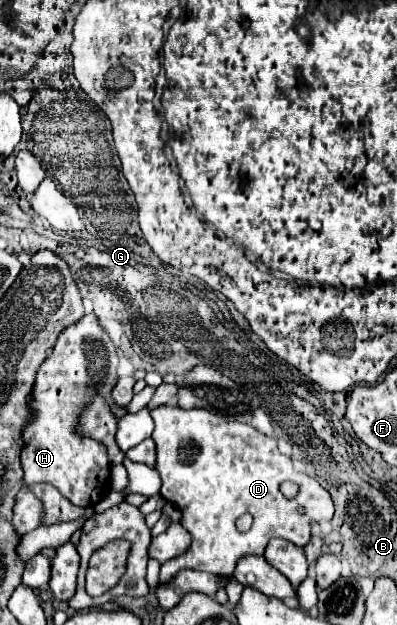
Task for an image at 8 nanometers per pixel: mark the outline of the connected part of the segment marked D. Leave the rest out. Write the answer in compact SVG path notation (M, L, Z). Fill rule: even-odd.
M161 405L161 407L157 407L157 409L151 411L151 417L153 417L153 421L155 421L153 441L155 441L155 445L157 445L157 465L155 465L155 469L159 471L161 481L163 481L161 495L163 495L167 501L173 501L173 503L181 509L181 513L183 513L181 525L183 525L183 527L191 533L191 537L193 537L191 547L189 547L189 551L187 551L185 555L175 557L175 559L171 559L171 561L167 561L167 563L161 565L161 579L159 579L161 583L171 581L173 575L177 573L177 569L197 569L197 571L207 571L207 573L213 573L213 575L219 575L219 577L231 577L233 571L235 571L237 561L239 561L241 557L245 557L245 555L263 555L263 551L265 551L269 539L281 537L281 539L287 539L287 541L295 543L297 547L303 547L303 545L309 541L309 537L311 537L309 523L311 523L311 521L330 521L331 517L333 517L333 501L331 501L331 495L329 495L315 479L311 479L309 475L297 473L297 471L293 469L291 457L287 457L287 455L283 455L283 453L279 451L277 441L271 439L271 437L267 437L267 435L263 435L263 433L259 433L255 427L225 417L225 429L221 429L221 415L215 415L215 413L207 411L207 409L181 409L181 407L177 407L177 405ZM287 479L291 479L293 483L299 485L299 493L297 493L293 499L287 499L287 497L279 491L279 485L281 485L283 481L287 481ZM299 507L304 508L304 514L299 515L299 511L297 511ZM243 513L251 513L251 515L253 515L253 527L251 527L247 533L239 533L239 531L235 529L235 521L237 521L237 517L243 515Z

